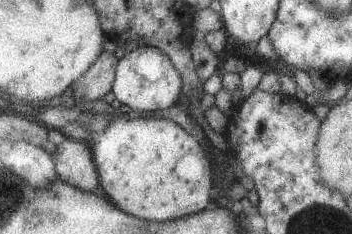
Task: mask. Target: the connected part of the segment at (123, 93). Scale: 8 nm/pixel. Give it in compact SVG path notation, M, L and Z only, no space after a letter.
M138 46L132 51L124 52L117 60L113 87L115 98L134 111L156 111L166 109L179 100L181 94L181 77L174 69L173 63L163 51L154 46Z

